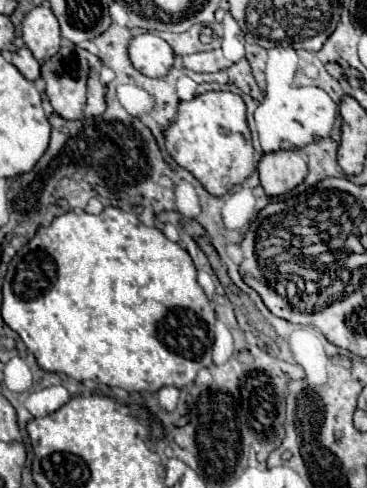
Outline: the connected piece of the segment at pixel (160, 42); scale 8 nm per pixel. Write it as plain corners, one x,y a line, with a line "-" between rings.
154,33
136,35
130,41
128,55
130,55
132,65
148,77
168,75
168,71
174,65
174,59
176,59
174,49
162,37
154,35

